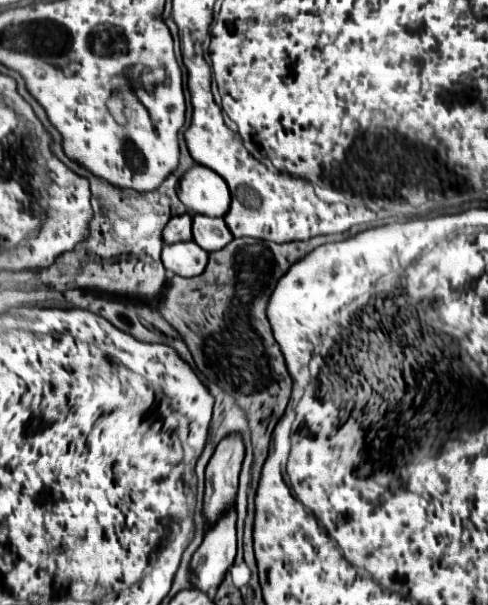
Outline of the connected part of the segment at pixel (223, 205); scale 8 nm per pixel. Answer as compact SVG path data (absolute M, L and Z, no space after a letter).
M194 163L180 179L178 197L192 213L224 217L230 207L230 191L226 181L212 169Z

